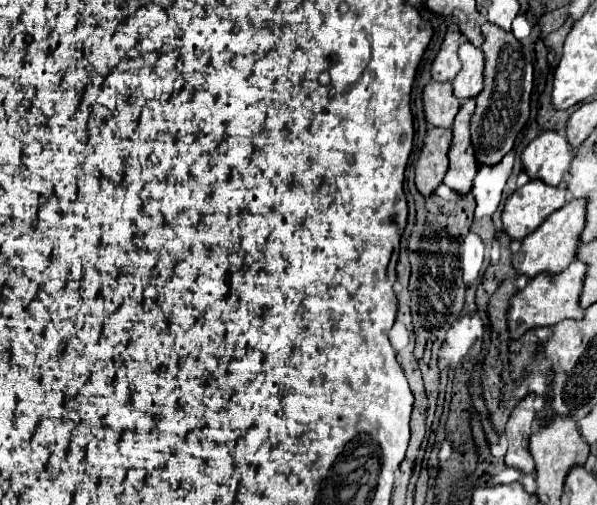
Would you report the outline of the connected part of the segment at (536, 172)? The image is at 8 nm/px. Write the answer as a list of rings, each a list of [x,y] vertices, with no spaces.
[[[542,131],[526,145],[520,159],[530,179],[542,179],[548,185],[558,185],[564,173],[570,171],[574,149],[566,143],[566,135],[558,131]]]

